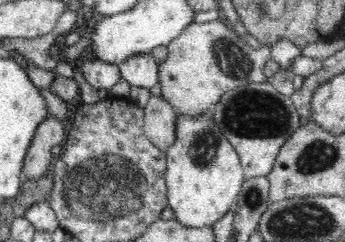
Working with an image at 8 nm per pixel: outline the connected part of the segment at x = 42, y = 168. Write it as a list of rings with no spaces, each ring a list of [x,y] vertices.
[[[49,114],[36,128],[27,148],[22,171],[27,180],[49,173],[55,158],[51,149],[65,138],[65,124]]]

